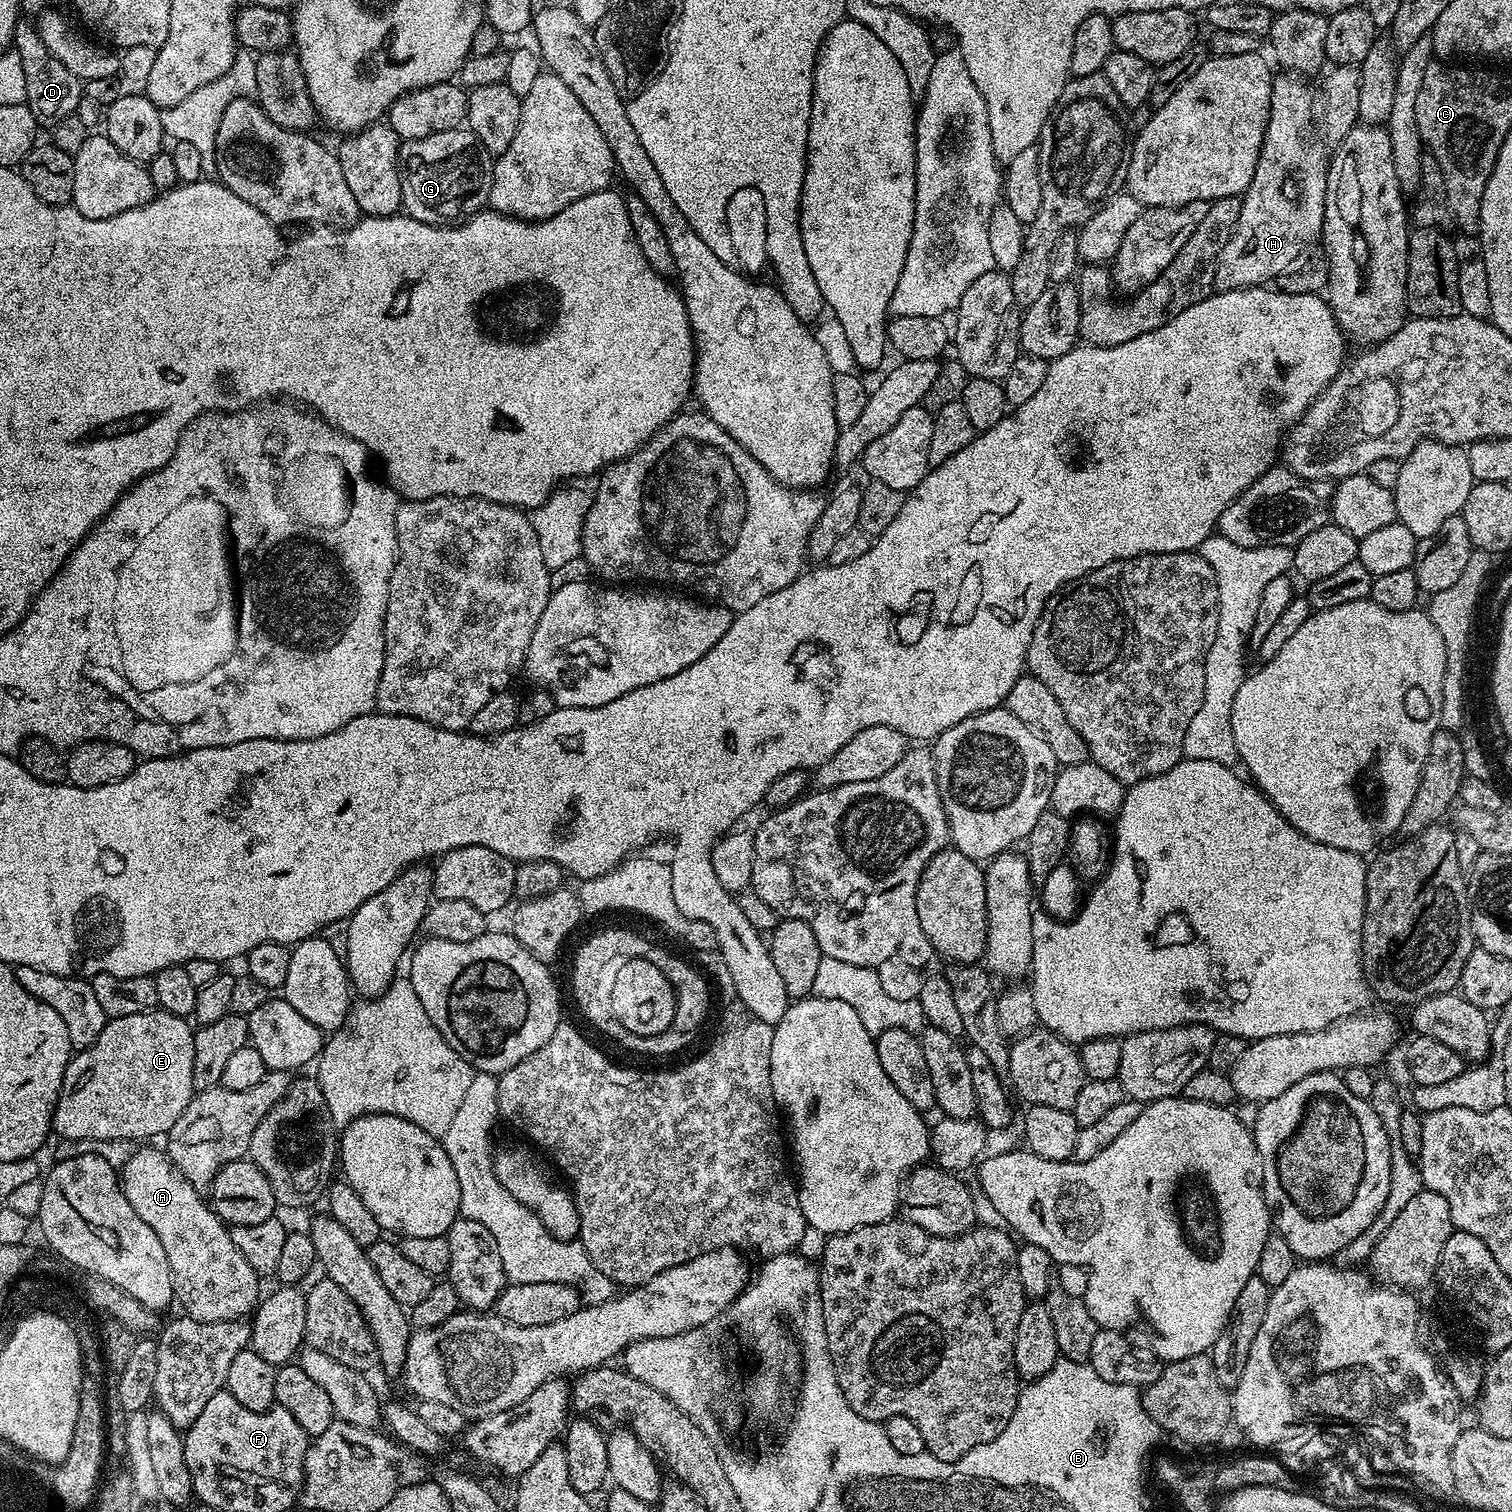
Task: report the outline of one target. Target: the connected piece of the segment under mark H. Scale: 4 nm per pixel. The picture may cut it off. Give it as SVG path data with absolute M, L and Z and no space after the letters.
M1276 74L1272 77L1270 114L1264 141L1260 147L1258 166L1254 170L1250 186L1240 201L1236 229L1232 231L1232 237L1226 242L1220 257L1216 259L1212 283L1215 291L1229 292L1239 288L1259 288L1267 285L1275 281L1278 274L1282 274L1282 269L1294 259L1295 255L1321 239L1324 231L1329 157L1326 152L1324 156L1325 145L1314 135L1314 92L1304 84L1307 83L1295 74Z

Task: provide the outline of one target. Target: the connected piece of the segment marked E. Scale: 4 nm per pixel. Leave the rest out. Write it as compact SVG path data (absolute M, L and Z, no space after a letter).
M163 1010L111 1017L90 1047L79 1049L68 1061L60 1100L52 1115L55 1135L59 1139L129 1142L152 1142L155 1136L167 1137L194 1095L194 1028L188 1023L185 1017Z

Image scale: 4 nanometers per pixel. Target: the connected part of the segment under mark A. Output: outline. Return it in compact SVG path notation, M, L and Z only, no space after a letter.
M144 1146L141 1150L133 1151L132 1156L123 1164L122 1183L124 1193L138 1210L142 1222L158 1234L162 1242L162 1250L166 1250L166 1262L170 1262L170 1274L172 1275L172 1290L175 1303L184 1307L183 1315L189 1320L198 1322L218 1322L224 1316L224 1308L228 1308L228 1296L232 1296L232 1260L240 1260L242 1254L238 1246L234 1246L229 1225L221 1220L211 1203L207 1199L200 1197L201 1189L197 1185L185 1180L180 1169L176 1167L168 1158L167 1151L160 1152L156 1146Z

